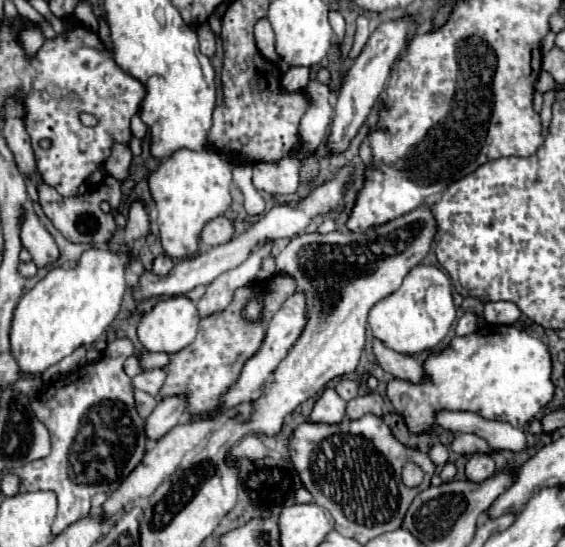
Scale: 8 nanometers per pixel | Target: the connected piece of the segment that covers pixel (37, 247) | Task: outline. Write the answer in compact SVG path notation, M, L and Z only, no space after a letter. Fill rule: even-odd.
M26 213L22 221L22 245L32 255L36 267L46 267L60 257L60 251L52 239L52 235L42 227L34 213Z

